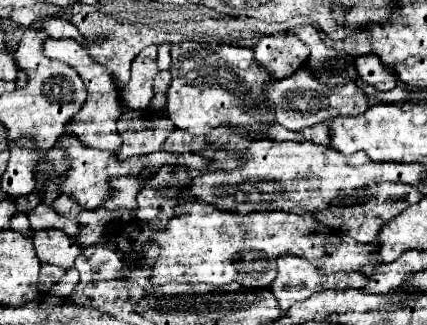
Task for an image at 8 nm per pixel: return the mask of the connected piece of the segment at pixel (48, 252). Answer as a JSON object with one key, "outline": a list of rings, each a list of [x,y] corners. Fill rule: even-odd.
{"outline":[[[59,229],[37,231],[33,235],[33,243],[37,249],[37,257],[43,263],[59,265],[63,269],[73,267],[73,261],[81,253],[81,249],[75,243],[71,243],[71,239],[65,233],[61,233]]]}

